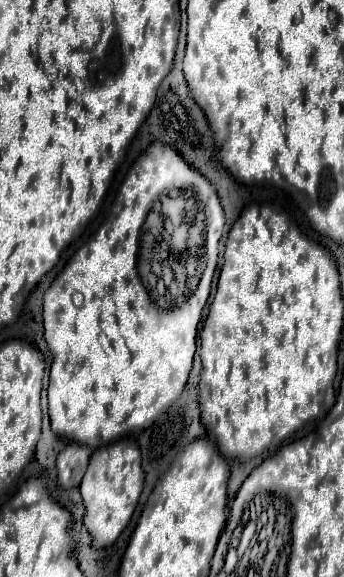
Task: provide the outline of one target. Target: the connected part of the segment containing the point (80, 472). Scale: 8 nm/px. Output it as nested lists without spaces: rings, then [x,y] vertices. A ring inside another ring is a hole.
[[[78,443],[66,445],[66,449],[56,459],[58,485],[62,489],[78,487],[80,481],[82,481],[82,477],[84,477],[88,459],[90,459],[90,449],[88,447],[82,447]]]

